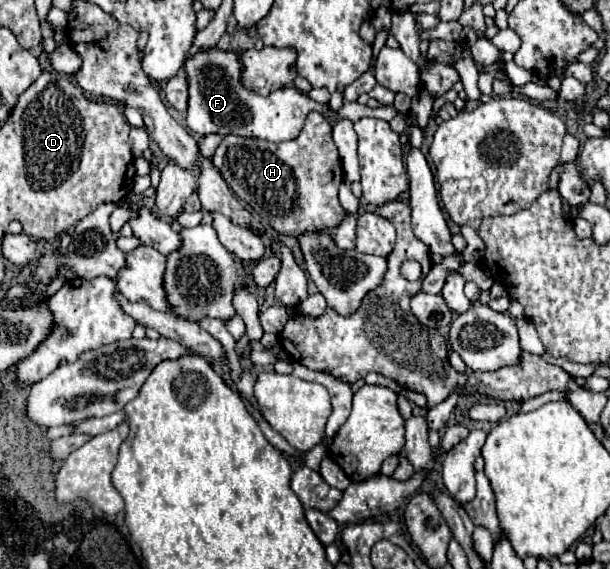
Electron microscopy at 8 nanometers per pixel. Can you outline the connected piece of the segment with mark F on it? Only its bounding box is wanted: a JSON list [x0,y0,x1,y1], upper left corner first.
[184,50,396,142]

